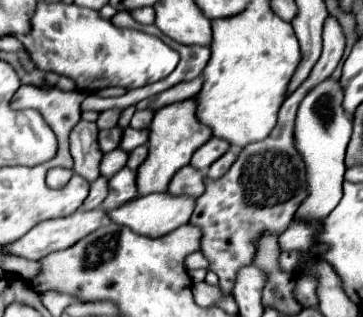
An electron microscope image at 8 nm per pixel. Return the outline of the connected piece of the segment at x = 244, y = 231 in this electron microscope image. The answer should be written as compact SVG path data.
M328 17L324 25L322 55L312 67L306 81L284 99L278 113L278 125L274 127L270 137L242 147L224 177L216 181L206 179L206 191L202 197L198 197L190 223L202 229L202 253L210 257L210 271L220 277L220 289L224 295L232 295L238 271L254 263L256 239L264 233L282 235L294 219L294 213L298 211L302 201L308 197L306 165L294 147L294 119L300 101L310 93L310 89L330 77L342 57L342 51L342 29L338 21L334 21L334 17Z

